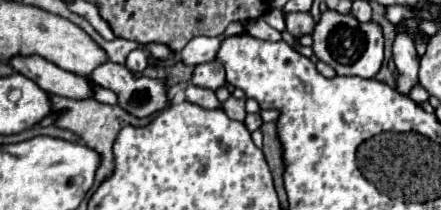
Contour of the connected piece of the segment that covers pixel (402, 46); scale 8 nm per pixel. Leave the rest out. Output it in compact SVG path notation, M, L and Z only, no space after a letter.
M398 33L396 41L394 41L394 49L392 49L392 59L396 63L396 89L400 93L410 93L412 87L418 85L418 67L420 67L420 59L414 47L414 41L404 35Z

